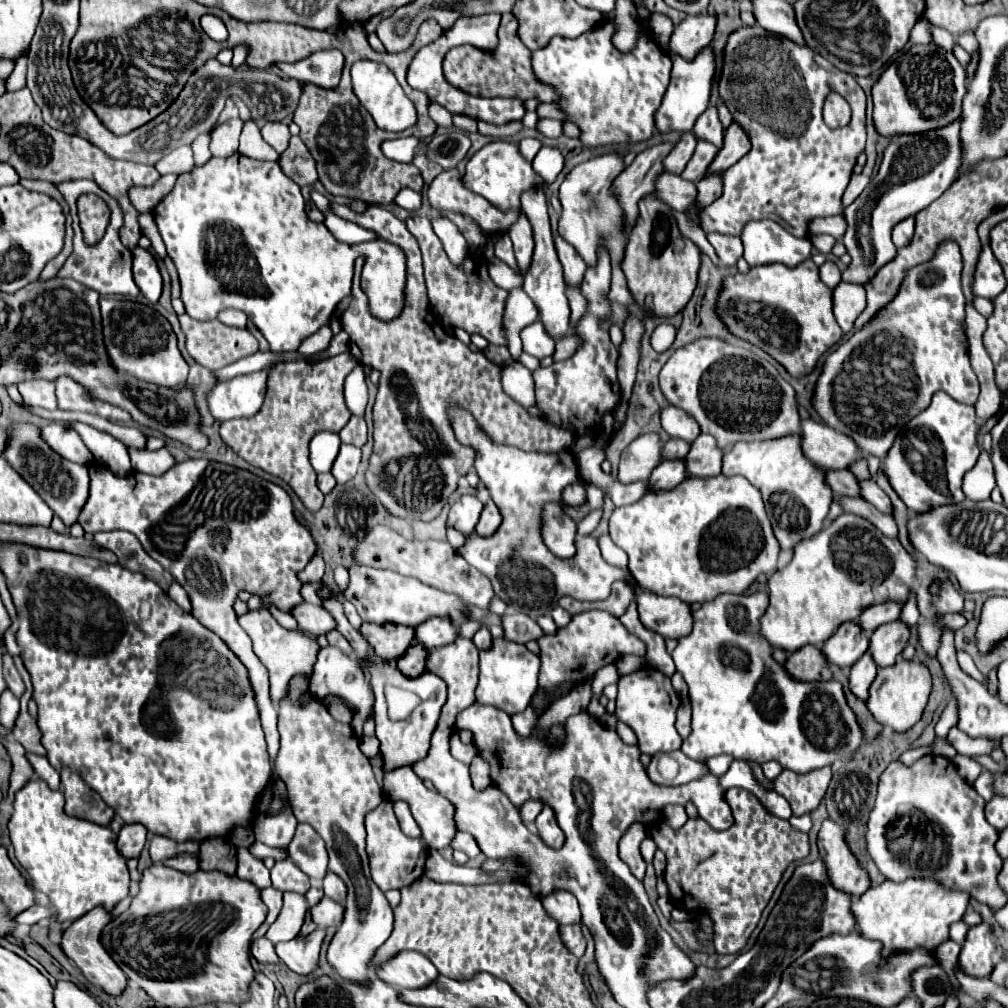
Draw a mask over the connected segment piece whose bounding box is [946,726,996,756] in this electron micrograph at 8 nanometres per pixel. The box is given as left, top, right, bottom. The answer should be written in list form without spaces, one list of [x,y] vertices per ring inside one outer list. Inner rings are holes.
[[[956,726],[950,728],[948,732],[948,742],[956,748],[958,754],[964,756],[976,756],[976,754],[990,754],[992,748],[996,746],[996,742],[986,740],[986,738],[970,738],[964,732],[960,732]]]

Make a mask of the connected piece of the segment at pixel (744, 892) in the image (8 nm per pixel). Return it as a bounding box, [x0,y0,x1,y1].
[650,788,808,955]

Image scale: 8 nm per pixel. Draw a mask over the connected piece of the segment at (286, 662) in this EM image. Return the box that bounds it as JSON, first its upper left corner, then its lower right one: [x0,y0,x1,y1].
[238,608,318,702]

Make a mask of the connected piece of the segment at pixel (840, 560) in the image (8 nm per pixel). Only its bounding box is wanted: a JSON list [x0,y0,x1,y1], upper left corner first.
[760,514,964,654]

